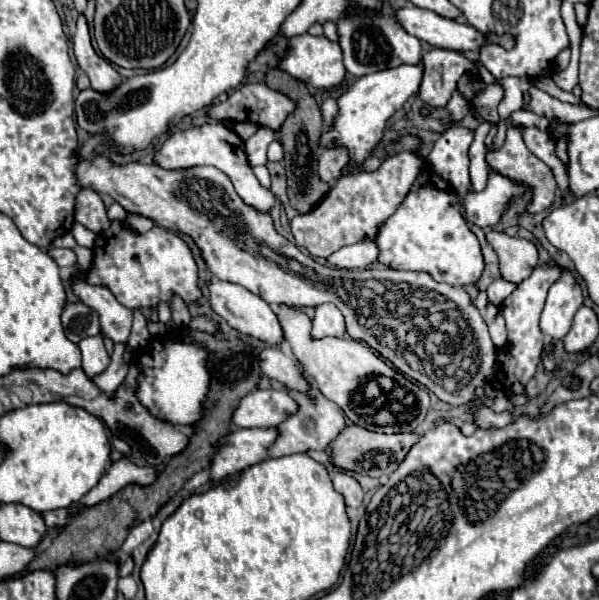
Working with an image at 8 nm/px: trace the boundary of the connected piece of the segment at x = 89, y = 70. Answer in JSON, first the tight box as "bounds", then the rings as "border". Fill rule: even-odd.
{"bounds":[72,16,122,94],"border":[[[84,16],[78,18],[78,28],[72,38],[72,48],[74,48],[74,56],[78,60],[78,66],[88,74],[92,88],[96,92],[110,94],[112,90],[116,90],[122,84],[122,76],[114,70],[114,66],[106,58],[98,56],[94,52]]]}

